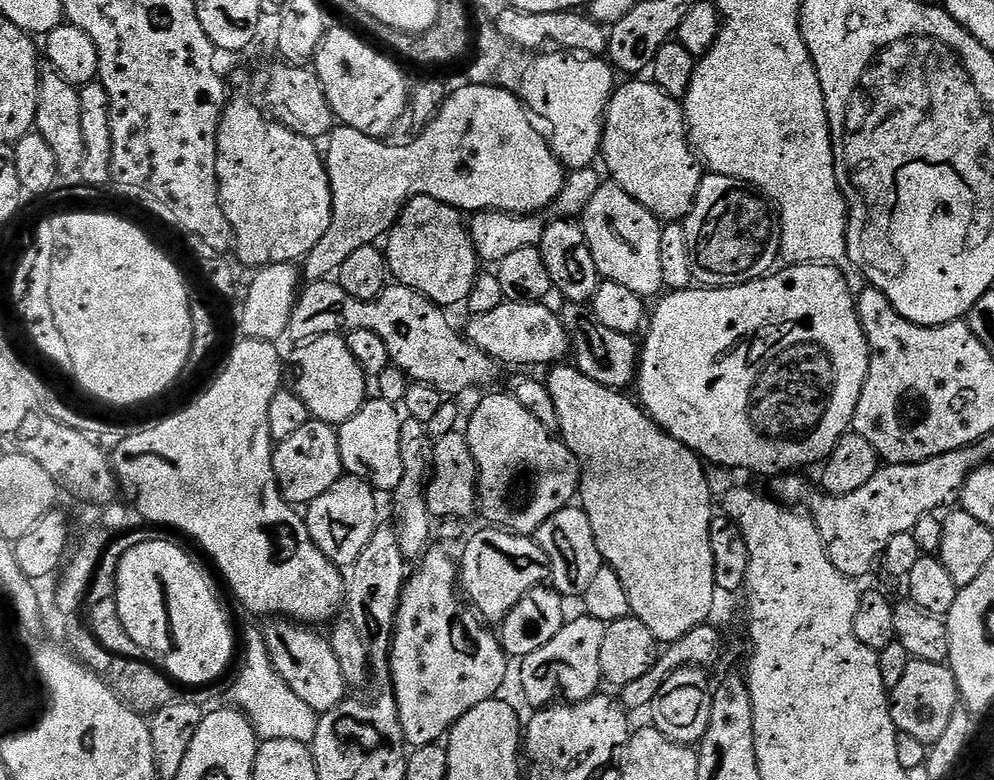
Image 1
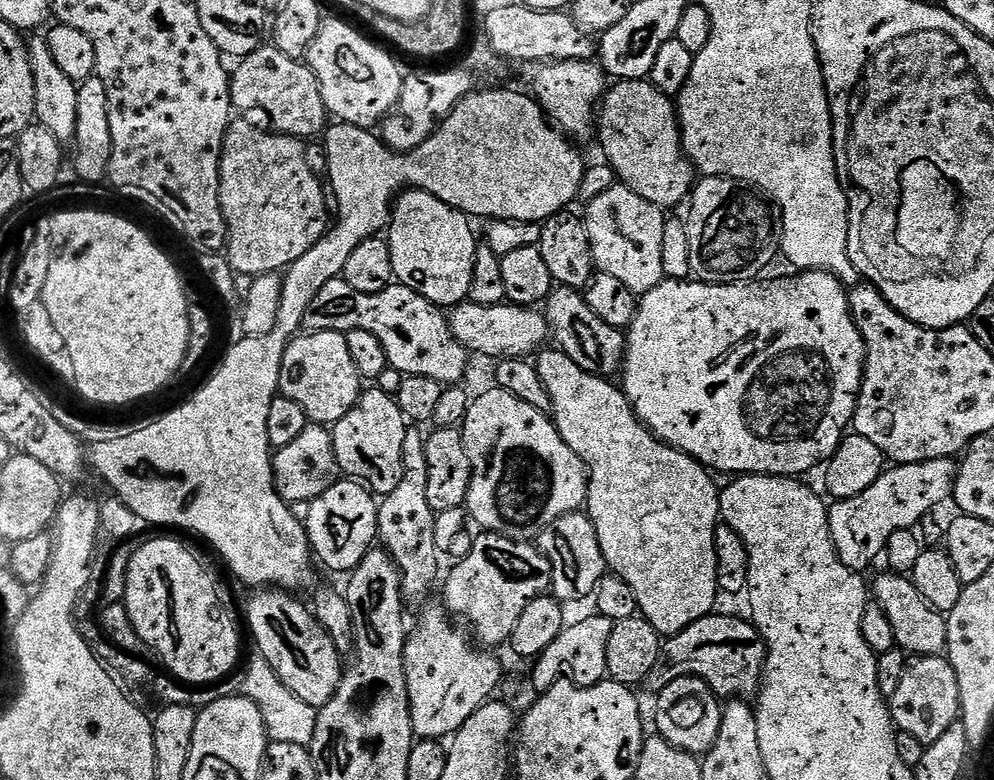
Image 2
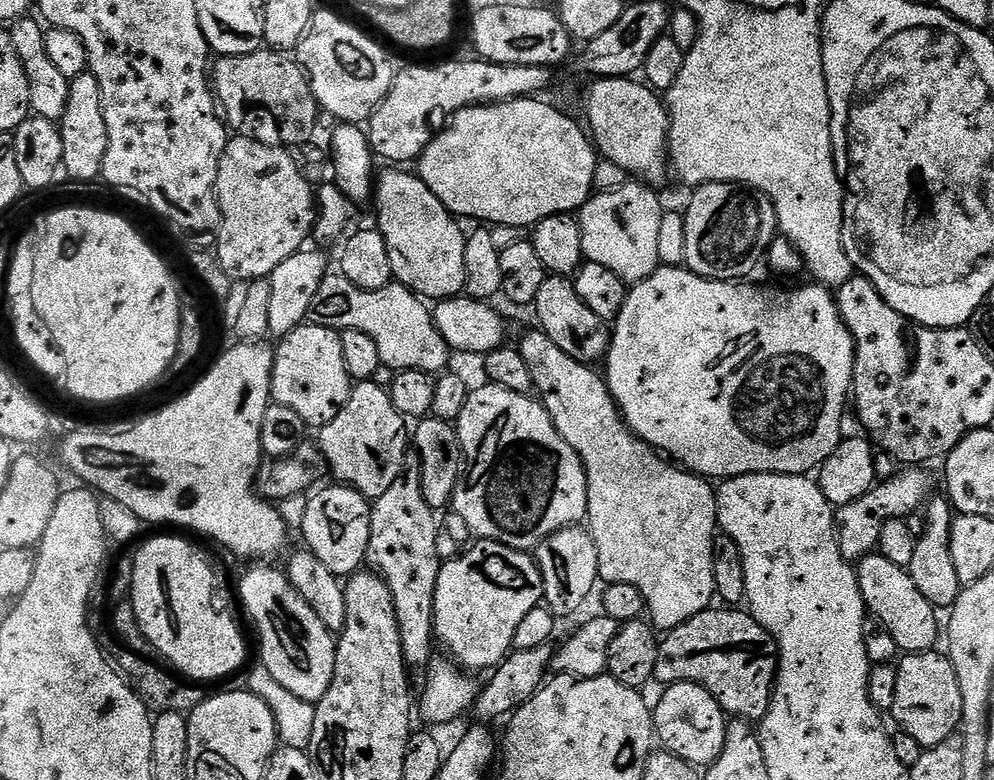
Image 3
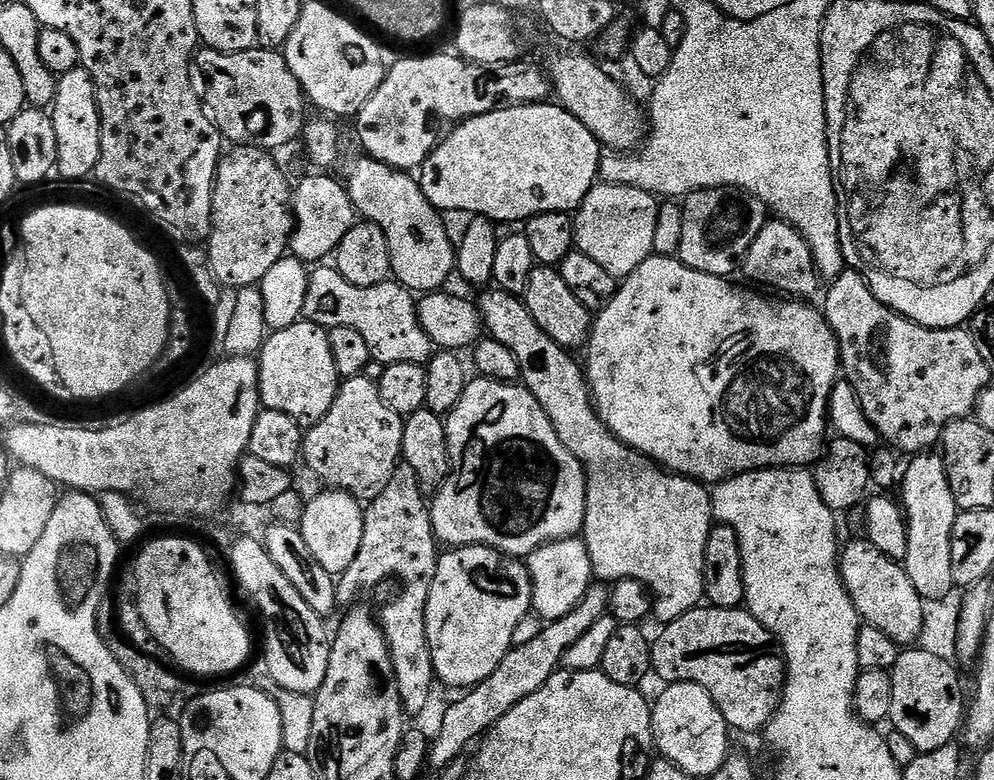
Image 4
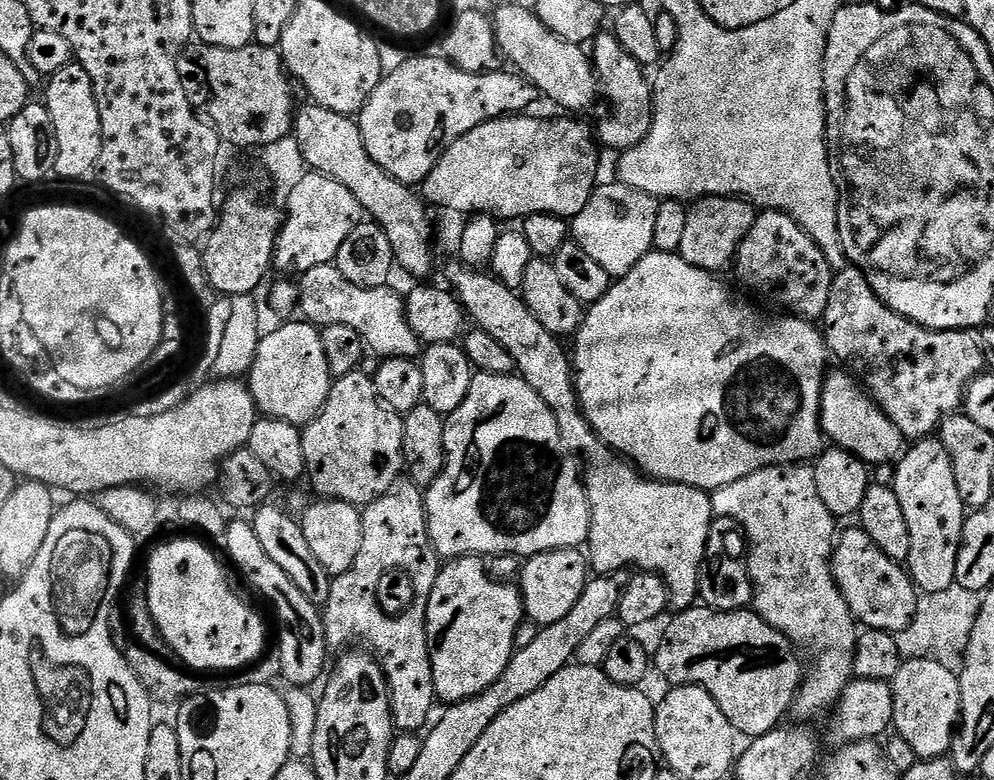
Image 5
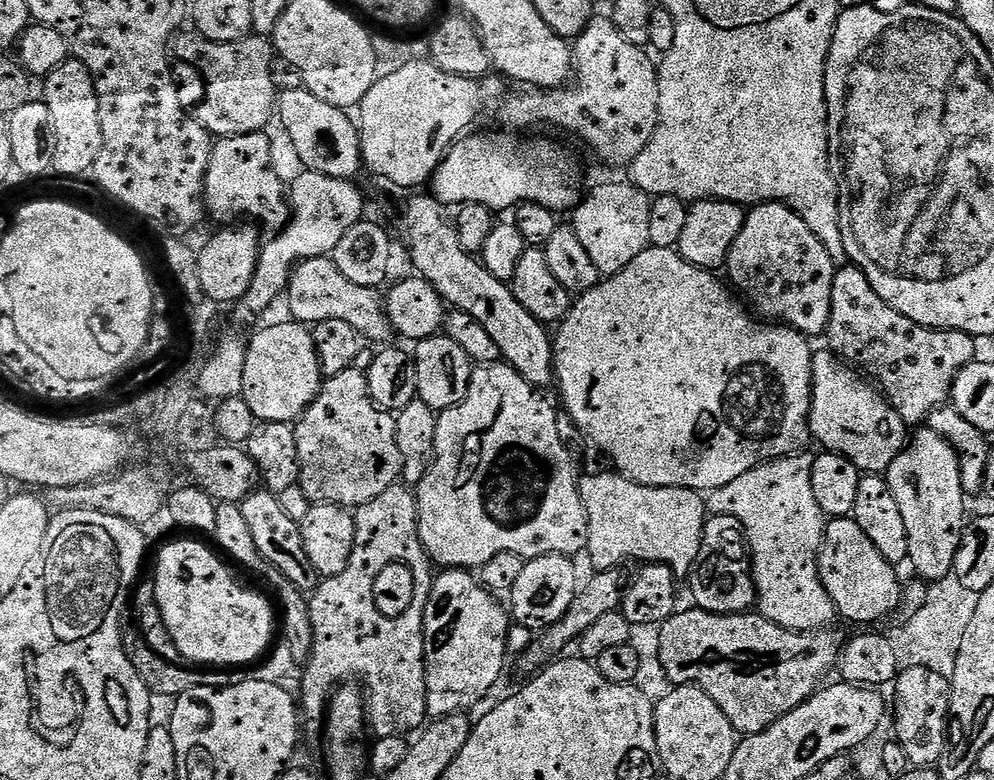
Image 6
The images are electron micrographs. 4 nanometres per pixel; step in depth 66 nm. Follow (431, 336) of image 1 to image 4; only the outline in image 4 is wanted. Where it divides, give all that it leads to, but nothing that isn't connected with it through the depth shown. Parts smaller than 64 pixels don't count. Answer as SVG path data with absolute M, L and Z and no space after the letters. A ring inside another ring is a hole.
M335 266L317 267L308 277L308 293L303 319L326 329L350 326L358 330L370 346L373 361L380 366L410 362L427 365L434 355L431 338L422 330L418 300L403 284L388 279L378 286L354 286L346 282Z

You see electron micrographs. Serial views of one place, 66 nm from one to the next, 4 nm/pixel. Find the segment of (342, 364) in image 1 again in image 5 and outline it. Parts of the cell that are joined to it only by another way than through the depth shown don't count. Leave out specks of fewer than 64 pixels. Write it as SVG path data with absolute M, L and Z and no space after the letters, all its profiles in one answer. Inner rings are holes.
M299 322L300 324L284 324L272 333L261 335L258 354L254 358L252 371L246 377L248 388L257 409L265 416L282 418L291 424L307 426L322 410L326 398L330 394L334 378L330 374L330 366L326 362L326 350L322 350L320 328L315 324Z

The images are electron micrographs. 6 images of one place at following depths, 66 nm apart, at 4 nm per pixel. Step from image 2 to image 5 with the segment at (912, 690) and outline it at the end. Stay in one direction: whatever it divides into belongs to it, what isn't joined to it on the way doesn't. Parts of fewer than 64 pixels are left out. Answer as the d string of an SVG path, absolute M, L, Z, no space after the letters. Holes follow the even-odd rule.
M922 657L905 659L890 683L894 694L895 735L906 738L920 760L947 757L960 723L959 675L946 670L941 662Z

